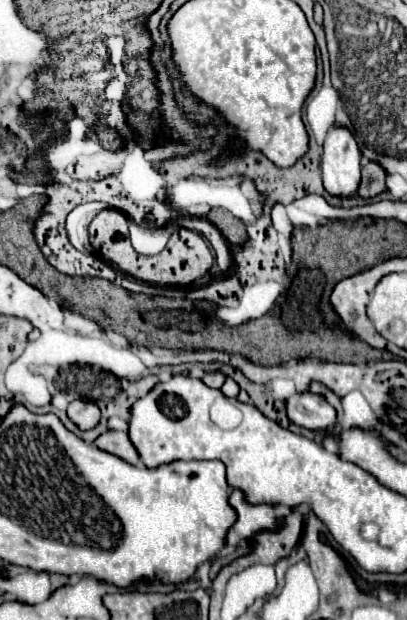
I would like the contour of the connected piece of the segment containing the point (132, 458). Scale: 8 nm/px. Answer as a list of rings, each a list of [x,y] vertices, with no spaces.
[[[108,430],[104,432],[96,442],[94,442],[100,450],[106,450],[110,454],[116,454],[120,458],[124,458],[130,464],[140,464],[140,456],[138,450],[134,448],[134,444],[130,442],[126,432],[116,432],[116,430]]]

